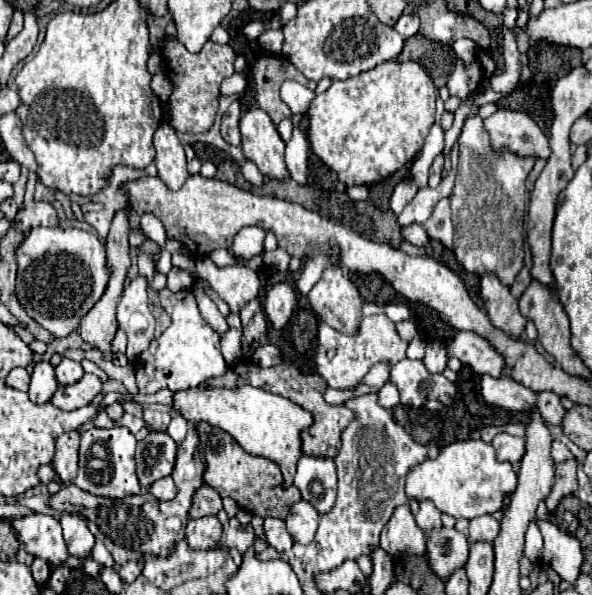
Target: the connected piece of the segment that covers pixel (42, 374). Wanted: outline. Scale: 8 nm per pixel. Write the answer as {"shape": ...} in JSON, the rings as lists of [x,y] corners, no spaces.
{"shape":[[[38,361],[30,377],[30,389],[28,389],[30,399],[34,403],[48,403],[56,387],[58,381],[54,377],[54,367],[50,365],[50,361]]]}

